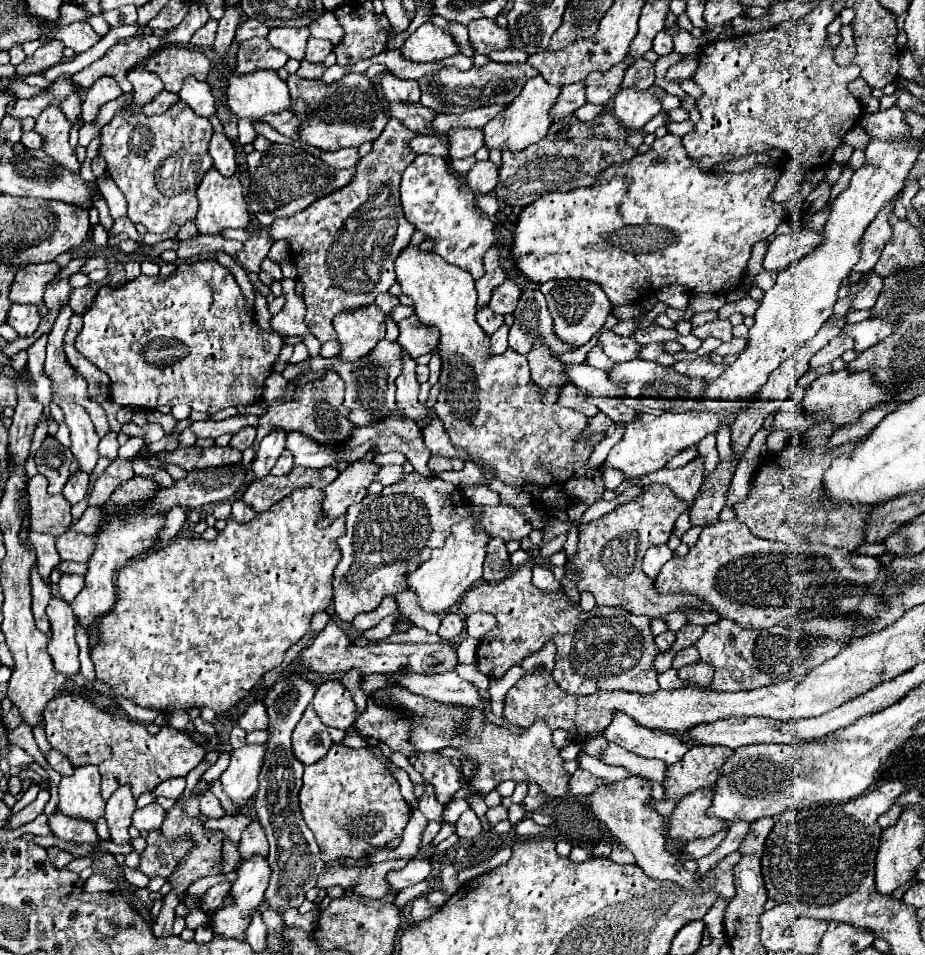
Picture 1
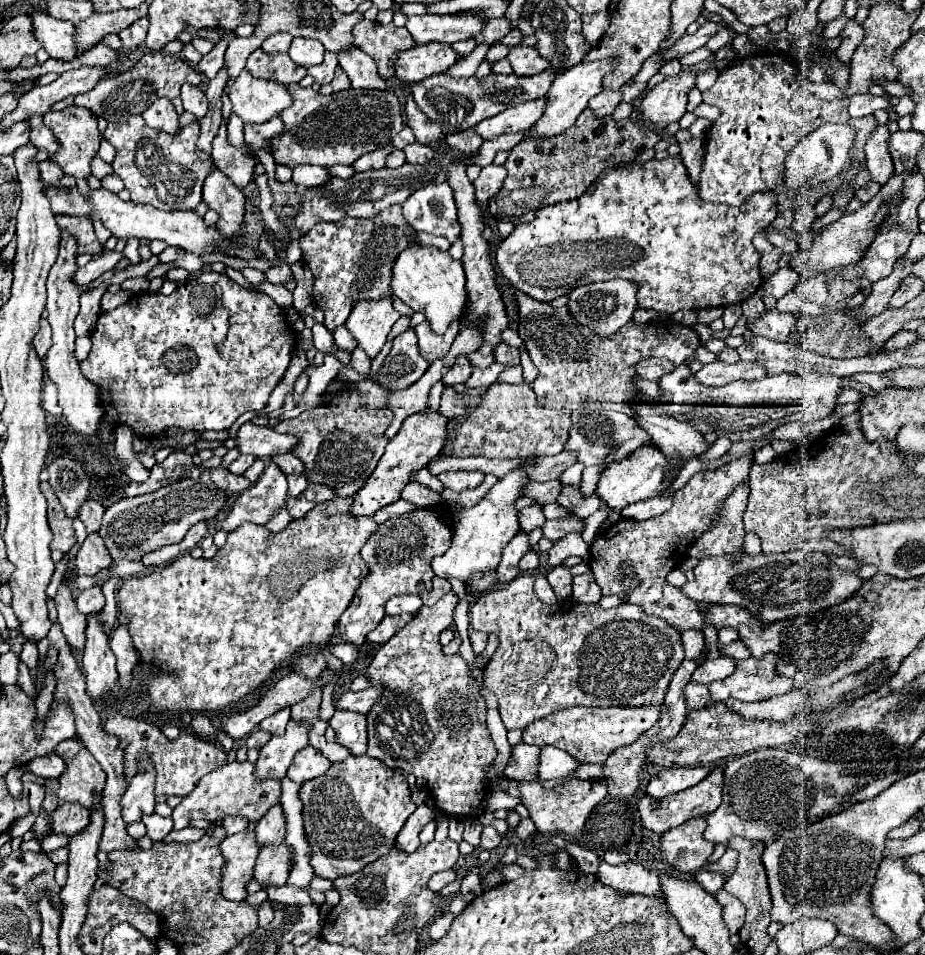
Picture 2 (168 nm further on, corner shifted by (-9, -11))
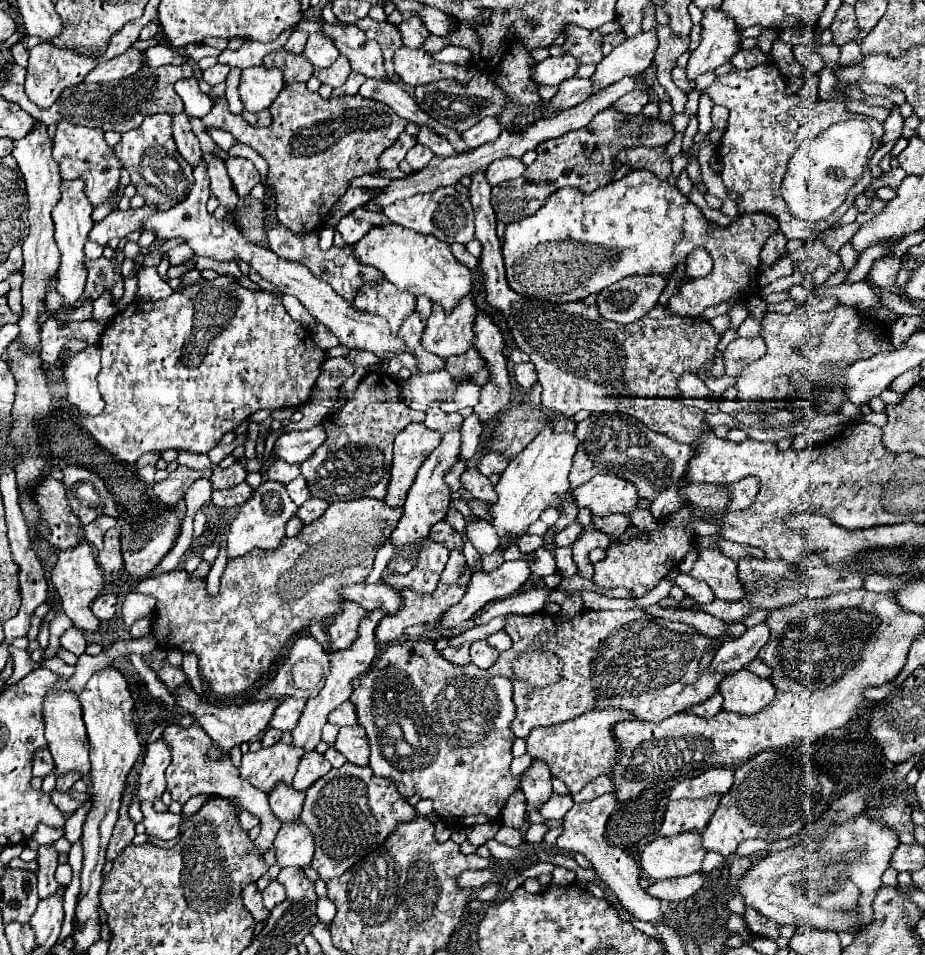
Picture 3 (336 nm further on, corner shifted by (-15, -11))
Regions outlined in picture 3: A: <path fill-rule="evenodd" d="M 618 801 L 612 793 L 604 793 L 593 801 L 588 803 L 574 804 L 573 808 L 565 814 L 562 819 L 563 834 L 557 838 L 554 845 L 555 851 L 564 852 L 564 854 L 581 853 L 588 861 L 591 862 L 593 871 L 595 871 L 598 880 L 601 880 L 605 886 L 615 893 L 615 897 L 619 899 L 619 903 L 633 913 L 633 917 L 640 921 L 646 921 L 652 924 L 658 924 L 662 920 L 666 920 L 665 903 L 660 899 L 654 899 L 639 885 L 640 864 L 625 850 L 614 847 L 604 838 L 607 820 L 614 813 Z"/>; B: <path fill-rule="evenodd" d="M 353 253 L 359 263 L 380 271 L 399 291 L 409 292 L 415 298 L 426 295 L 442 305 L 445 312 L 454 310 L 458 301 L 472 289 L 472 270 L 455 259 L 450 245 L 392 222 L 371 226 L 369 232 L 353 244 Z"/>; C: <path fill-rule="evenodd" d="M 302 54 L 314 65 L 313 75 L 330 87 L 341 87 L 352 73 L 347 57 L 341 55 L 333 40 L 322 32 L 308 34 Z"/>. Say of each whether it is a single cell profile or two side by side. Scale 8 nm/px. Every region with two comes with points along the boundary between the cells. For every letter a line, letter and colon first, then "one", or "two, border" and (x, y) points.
A: one
B: one
C: two, border (339, 53), (328, 66), (314, 68)

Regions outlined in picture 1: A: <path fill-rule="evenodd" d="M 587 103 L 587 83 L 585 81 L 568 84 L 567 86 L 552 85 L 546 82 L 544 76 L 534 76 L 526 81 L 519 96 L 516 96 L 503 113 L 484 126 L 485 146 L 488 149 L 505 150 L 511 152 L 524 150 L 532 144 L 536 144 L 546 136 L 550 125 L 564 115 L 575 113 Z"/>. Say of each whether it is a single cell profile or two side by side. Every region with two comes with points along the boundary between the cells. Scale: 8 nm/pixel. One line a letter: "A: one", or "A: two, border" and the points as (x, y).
A: two, border (561, 86), (557, 100), (550, 111), (553, 121)

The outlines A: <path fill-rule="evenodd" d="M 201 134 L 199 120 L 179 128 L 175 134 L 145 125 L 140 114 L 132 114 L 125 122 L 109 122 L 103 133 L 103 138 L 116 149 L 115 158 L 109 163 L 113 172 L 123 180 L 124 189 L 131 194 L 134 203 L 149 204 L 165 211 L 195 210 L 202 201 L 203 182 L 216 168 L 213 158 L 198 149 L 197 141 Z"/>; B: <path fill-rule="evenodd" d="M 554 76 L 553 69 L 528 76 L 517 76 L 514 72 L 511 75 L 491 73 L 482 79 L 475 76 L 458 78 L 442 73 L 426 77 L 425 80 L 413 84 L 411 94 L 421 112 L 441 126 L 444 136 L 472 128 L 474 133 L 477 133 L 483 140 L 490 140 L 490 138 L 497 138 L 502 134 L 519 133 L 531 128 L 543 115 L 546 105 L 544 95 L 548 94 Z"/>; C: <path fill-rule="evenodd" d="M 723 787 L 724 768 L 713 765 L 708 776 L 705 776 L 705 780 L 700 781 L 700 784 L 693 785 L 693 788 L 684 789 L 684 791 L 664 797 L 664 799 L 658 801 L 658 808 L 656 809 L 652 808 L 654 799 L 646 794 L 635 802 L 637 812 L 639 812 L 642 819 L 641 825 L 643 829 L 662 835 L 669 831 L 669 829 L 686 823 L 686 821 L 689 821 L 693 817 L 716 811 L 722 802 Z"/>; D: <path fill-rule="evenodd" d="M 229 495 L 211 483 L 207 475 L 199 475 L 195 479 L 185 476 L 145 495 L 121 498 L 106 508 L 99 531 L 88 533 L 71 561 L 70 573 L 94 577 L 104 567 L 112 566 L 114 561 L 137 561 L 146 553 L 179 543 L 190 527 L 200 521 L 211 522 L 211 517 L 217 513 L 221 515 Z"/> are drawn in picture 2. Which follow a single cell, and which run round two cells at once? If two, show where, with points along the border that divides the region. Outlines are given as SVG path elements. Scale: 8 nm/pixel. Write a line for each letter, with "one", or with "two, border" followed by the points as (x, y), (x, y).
A: one
B: two, border (543, 96), (533, 100), (526, 100), (493, 116), (484, 118), (472, 128)
C: one
D: two, border (98, 531), (105, 547), (113, 562)

